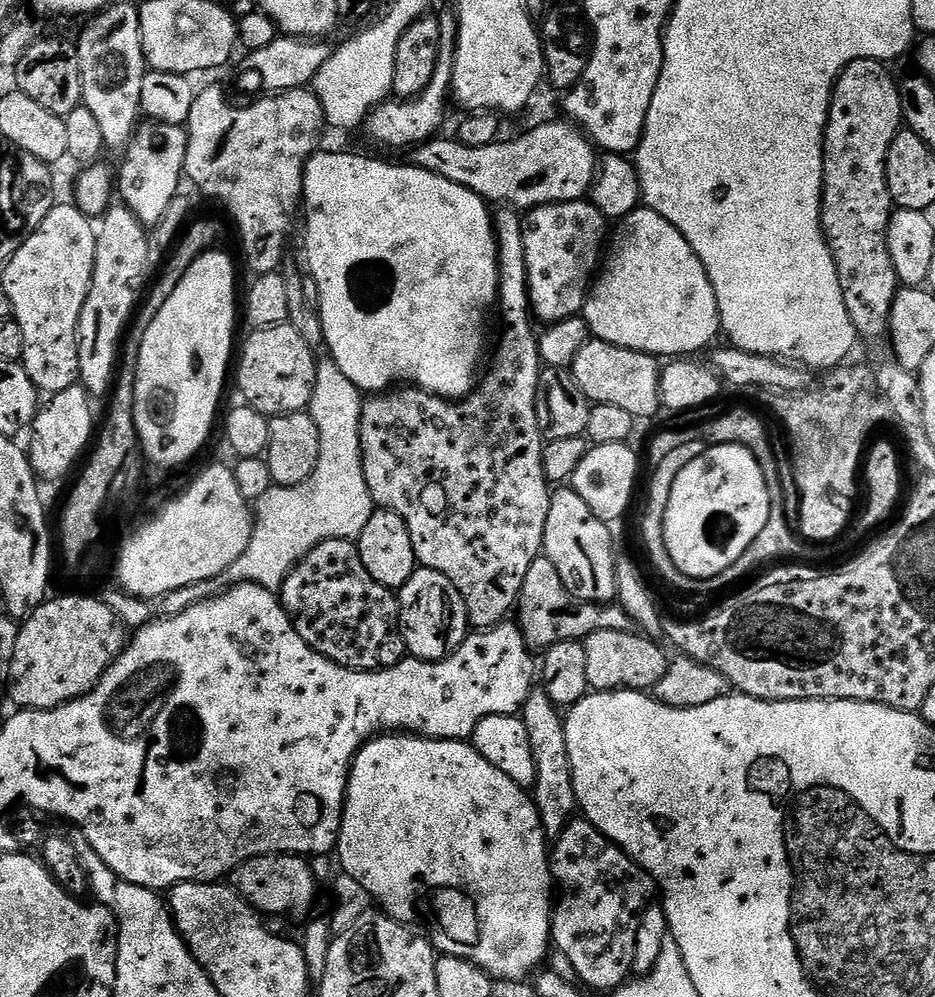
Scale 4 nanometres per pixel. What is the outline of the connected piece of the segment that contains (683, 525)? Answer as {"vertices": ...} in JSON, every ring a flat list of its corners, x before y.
{"vertices":[[737,444,708,446,701,457,694,459,694,462,691,462,678,474,674,480,673,489,670,490,669,505,666,506,664,520,664,539,662,541,662,547,668,551,665,552,667,559,672,560,674,566,690,578,709,582,715,581,723,572,731,570,734,562,738,562,738,558,742,558,742,554,746,554,746,550,750,550,750,542,754,542,754,538,758,538,758,534,762,534,762,530,766,530,771,505,770,498,766,495,766,478,762,478,762,466,758,466,758,458,754,458,754,454,750,454,750,450,746,450,746,446,738,446]]}

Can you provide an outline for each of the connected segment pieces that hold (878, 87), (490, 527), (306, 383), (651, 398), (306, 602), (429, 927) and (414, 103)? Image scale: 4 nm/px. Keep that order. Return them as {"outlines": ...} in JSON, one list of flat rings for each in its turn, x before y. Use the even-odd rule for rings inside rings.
{"outlines":[[[855,60,850,62,850,66,846,66,836,80,836,89,832,91,832,105,828,111,828,125,824,131,824,202,820,206,820,225,824,228,824,241,828,243,830,254,834,258,834,266,838,270,838,282,842,286,842,302,846,302,846,314,850,314,850,322,854,326,857,337,863,343,865,340,868,344,880,344,888,340,888,319,898,291,896,271,894,270,894,262,890,258,890,246,888,245,888,227,890,226,894,205,886,178,886,158,890,154,890,146,894,142,894,138,902,131,904,115,902,114,900,86,897,77,892,77,888,73,888,68,887,63,879,60]],[[501,207,494,216,496,230,496,247,500,249,500,295,498,297,498,312,504,319,508,329,496,348,496,357,488,368,488,373,483,373,478,386,473,387,467,396,458,400,445,400,442,396,435,396,432,392,423,392,415,386,404,386,399,390,389,390,383,394,376,394,365,403,360,419,360,445,362,446,362,470,366,474,366,486,372,495,372,503,377,509,398,514,402,522,410,530,410,542,414,542,414,554,417,565,421,568,438,570,438,574,446,574,450,582,454,582,454,590,462,594,462,602,466,602,468,622,473,629,483,630,492,628,495,624,503,624,513,615,517,607,522,582,526,578,526,570,530,570,530,562,534,562,541,555,544,547,544,531,546,530,546,518,550,514,550,502,553,489,550,487,544,473,544,445,546,443,542,430,538,426,538,410,536,399,538,398,538,386,540,385,540,373,542,361,540,358,540,341,537,329,532,329,534,316,530,311,528,299,528,271,526,270,526,246,524,245,524,222,521,213,515,208]],[[289,323,286,324,279,324,278,326,274,326,273,328,258,328,255,329,251,333,252,337,249,338,248,341,244,344,244,349,239,349,238,352,238,360,240,356,240,369,235,369,234,372,234,380,236,376,236,380,240,383,240,392,242,395,245,396,247,407,253,408,254,410,258,410,266,417,273,417,273,416,281,416,282,414,290,414,291,412,303,412,305,409,311,405,312,402,312,391,314,390,314,382,316,381,316,365,318,363,318,356,317,353,306,344,305,339,302,338,302,335,298,334,298,331,294,330]],[[589,338,582,350,578,350,570,371,574,382,582,386,582,394,593,404,619,406,637,421,644,422,662,408,661,367,661,361,650,354]],[[327,540,314,546,310,554,306,554,292,567,291,574,278,589,278,595,280,603,288,611,294,630,302,634,302,642,334,663,357,668,359,672,377,672,379,668,393,668,405,659,404,630,400,627,400,601,397,593,370,578,370,570,362,566,360,549,352,540]],[[381,734,360,747,356,761,348,775,348,789,344,799,344,817,340,827,338,857,343,871,358,882,376,900,381,909,409,926,419,926,432,941,437,953,470,960,473,964,500,980,524,980,535,973,539,964,549,959,552,944,552,909,554,881,550,867,550,844,536,809,536,801,520,788,502,770,490,766,486,758,471,743,462,740,426,740,411,734]],[[455,11,439,13,440,21,440,45,438,46,438,66,434,66,434,78,430,78,430,86,422,90,422,94,415,96,413,100,389,99,387,102,379,104,369,114,366,121,368,136,376,144,381,144,384,148,405,148,411,150,417,144,425,144,433,139,436,132,444,124,444,111,450,104,450,93,452,90,452,75,454,74,454,54,456,53,456,43,458,42,458,22]]]}

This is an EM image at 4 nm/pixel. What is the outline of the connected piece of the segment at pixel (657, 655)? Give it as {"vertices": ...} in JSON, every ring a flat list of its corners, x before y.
{"vertices":[[598,630,590,634,582,642,586,650,586,674,588,686,592,692,618,692,631,690,633,692,648,692,655,684,662,682,668,673,670,656,659,648,655,639,636,632,619,632,618,630]]}

